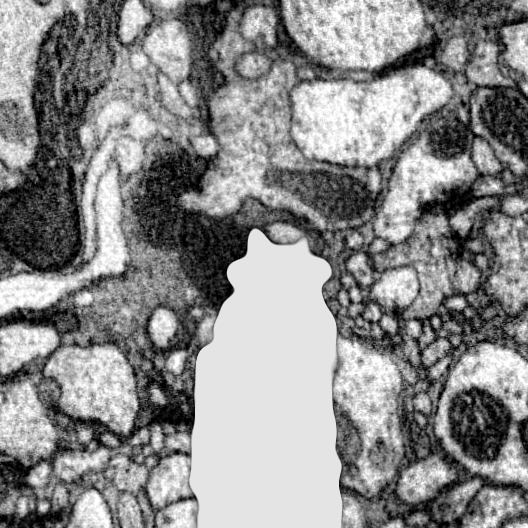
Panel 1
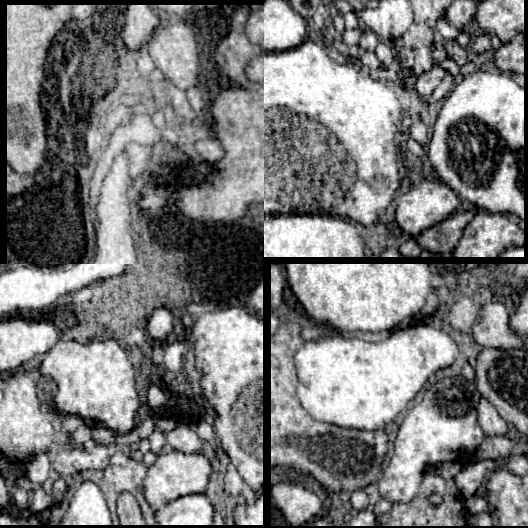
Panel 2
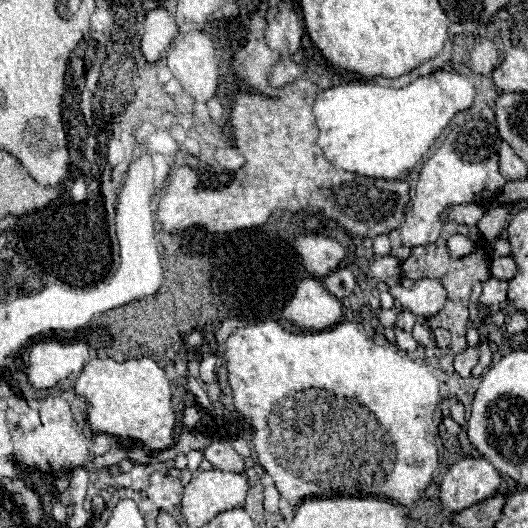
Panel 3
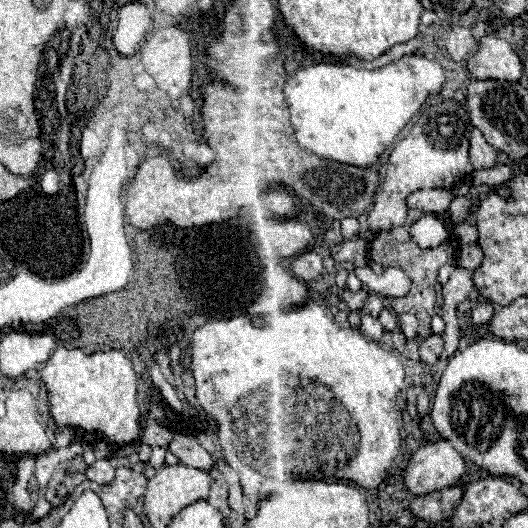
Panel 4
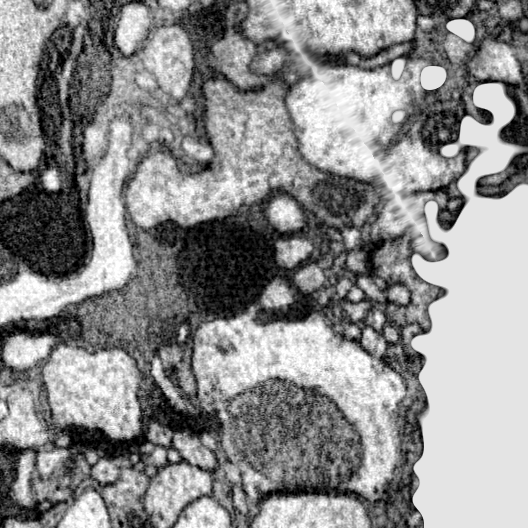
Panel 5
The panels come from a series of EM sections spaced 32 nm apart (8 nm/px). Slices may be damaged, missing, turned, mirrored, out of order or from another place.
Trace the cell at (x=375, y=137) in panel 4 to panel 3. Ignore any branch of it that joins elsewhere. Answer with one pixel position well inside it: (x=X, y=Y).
(x=378, y=132)

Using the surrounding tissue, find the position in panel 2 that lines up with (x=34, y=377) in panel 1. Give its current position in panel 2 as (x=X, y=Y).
(x=33, y=374)

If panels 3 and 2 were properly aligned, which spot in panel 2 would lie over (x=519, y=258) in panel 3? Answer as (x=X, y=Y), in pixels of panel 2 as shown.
(x=495, y=514)

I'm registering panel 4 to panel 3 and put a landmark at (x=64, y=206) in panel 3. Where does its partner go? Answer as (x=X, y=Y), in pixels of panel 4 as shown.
(x=34, y=196)

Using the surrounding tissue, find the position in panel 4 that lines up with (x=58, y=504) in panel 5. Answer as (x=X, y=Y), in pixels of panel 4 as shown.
(x=56, y=506)

